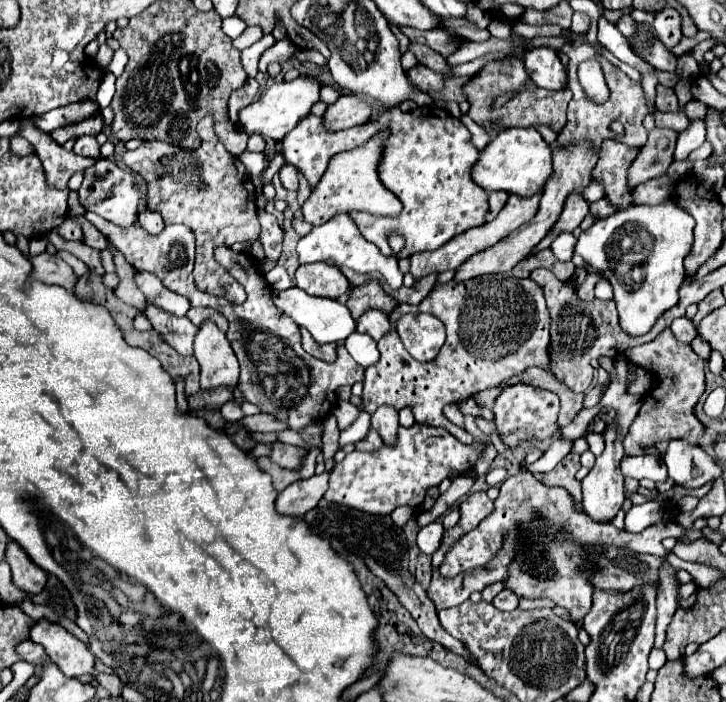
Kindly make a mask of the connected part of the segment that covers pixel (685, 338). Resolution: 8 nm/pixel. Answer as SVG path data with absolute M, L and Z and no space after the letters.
M687 317L675 319L673 325L671 325L671 331L673 331L673 335L675 335L679 341L683 341L683 343L687 343L687 345L691 345L691 341L697 337L695 327L693 327L693 323L691 323Z

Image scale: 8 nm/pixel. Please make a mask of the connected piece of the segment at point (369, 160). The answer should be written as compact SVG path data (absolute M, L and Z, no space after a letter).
M377 135L363 147L357 147L353 151L337 153L329 161L329 169L325 171L323 179L313 189L311 197L305 201L303 211L305 219L311 225L323 225L337 213L351 213L351 211L369 211L379 215L399 215L401 203L399 199L383 187L383 183L377 177L377 165L381 159L381 143L385 141L383 135Z

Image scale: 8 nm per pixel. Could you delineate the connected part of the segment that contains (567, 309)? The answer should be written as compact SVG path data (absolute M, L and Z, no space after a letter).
M547 269L531 271L531 279L541 283L547 299L547 309L551 313L551 367L547 367L547 371L551 371L555 379L565 383L571 391L585 393L593 379L591 361L599 357L621 355L623 349L633 347L633 339L621 331L613 301L593 299L591 303L585 303L579 299L571 281L559 281Z

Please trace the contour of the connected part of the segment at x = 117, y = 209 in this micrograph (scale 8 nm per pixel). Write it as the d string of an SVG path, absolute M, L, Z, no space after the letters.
M99 159L95 165L85 169L85 179L79 189L79 201L87 211L93 211L119 227L129 227L137 219L139 191L135 187L135 177L131 175L131 171L123 171L121 167L117 167L113 161Z

